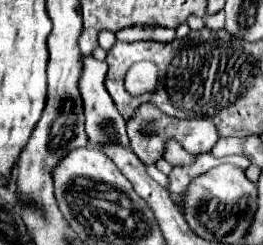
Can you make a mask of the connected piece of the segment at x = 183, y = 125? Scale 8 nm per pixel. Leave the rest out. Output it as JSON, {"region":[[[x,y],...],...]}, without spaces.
{"region":[[[146,103],[140,105],[140,109],[136,111],[134,119],[128,123],[128,137],[130,137],[130,147],[132,151],[138,155],[138,159],[144,165],[156,163],[162,157],[162,145],[168,139],[178,139],[182,143],[182,147],[188,153],[210,153],[210,149],[216,145],[216,141],[220,139],[216,125],[210,119],[168,119],[168,115],[160,113],[158,107]]]}

